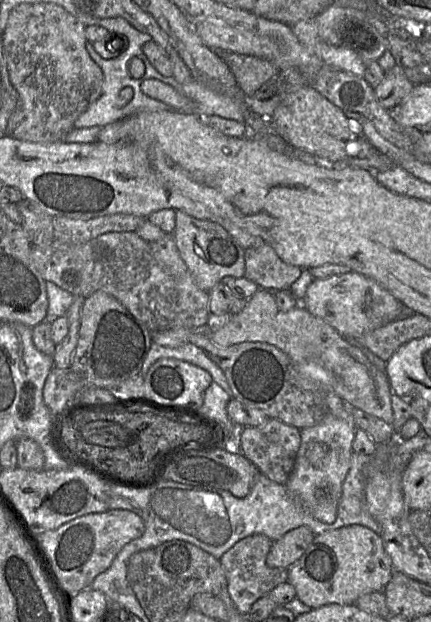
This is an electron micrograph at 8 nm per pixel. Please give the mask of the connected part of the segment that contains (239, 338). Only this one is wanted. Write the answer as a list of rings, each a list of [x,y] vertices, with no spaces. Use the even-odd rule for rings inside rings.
[[[259,288],[247,301],[244,309],[231,316],[229,322],[210,333],[211,340],[220,347],[244,342],[271,344],[289,356],[297,373],[331,389],[350,408],[358,408],[393,424],[391,388],[386,372],[377,369],[357,342],[343,338],[331,325],[312,315],[303,305],[281,311],[272,291]]]

